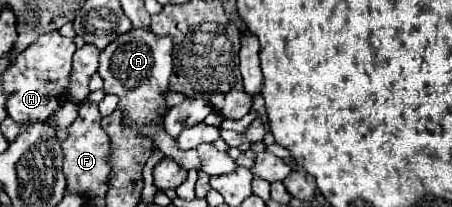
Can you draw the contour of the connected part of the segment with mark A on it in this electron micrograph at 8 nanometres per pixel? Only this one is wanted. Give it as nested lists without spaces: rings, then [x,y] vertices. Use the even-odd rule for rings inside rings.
[[[131,29],[129,33],[123,33],[123,37],[117,37],[111,45],[107,45],[107,49],[101,51],[97,73],[101,75],[101,79],[105,83],[103,91],[119,97],[119,111],[125,113],[125,117],[127,117],[125,123],[131,129],[139,129],[145,135],[153,137],[155,147],[161,149],[167,157],[175,159],[187,171],[189,169],[201,171],[196,149],[186,151],[177,149],[175,139],[163,131],[163,125],[157,119],[157,113],[167,109],[163,95],[167,93],[167,83],[169,83],[169,75],[171,75],[171,67],[173,67],[171,49],[173,49],[171,37],[155,37],[153,31]]]

